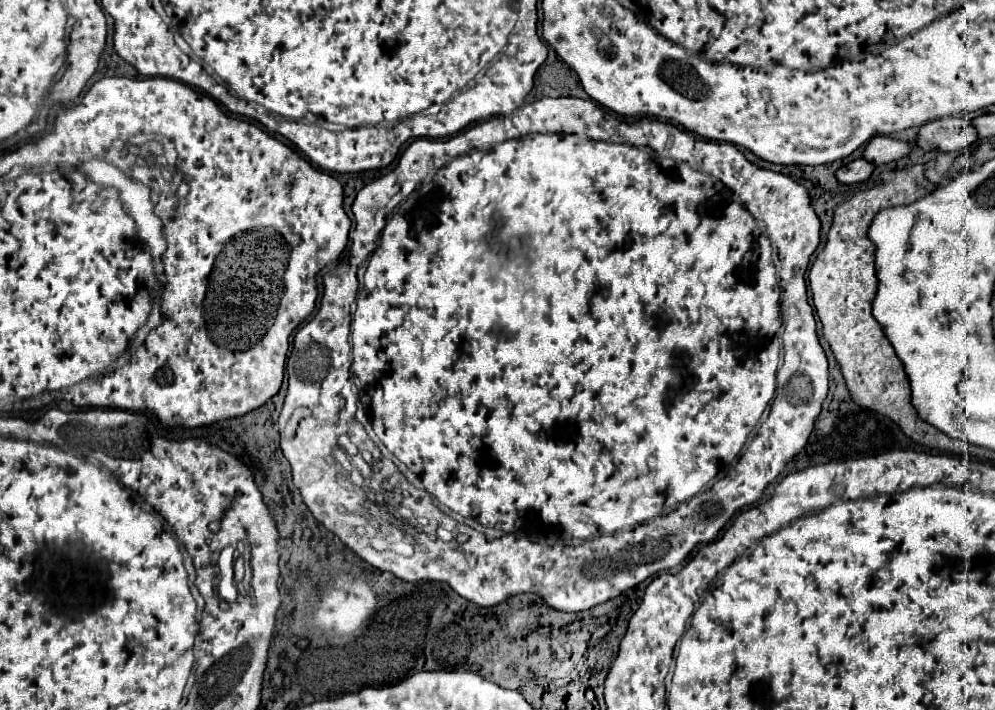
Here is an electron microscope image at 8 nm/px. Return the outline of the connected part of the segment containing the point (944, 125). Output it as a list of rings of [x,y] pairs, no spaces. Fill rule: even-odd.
[[[943,117],[931,123],[925,123],[919,129],[917,145],[921,149],[939,149],[939,151],[957,151],[977,141],[977,131],[973,125],[961,117]]]

